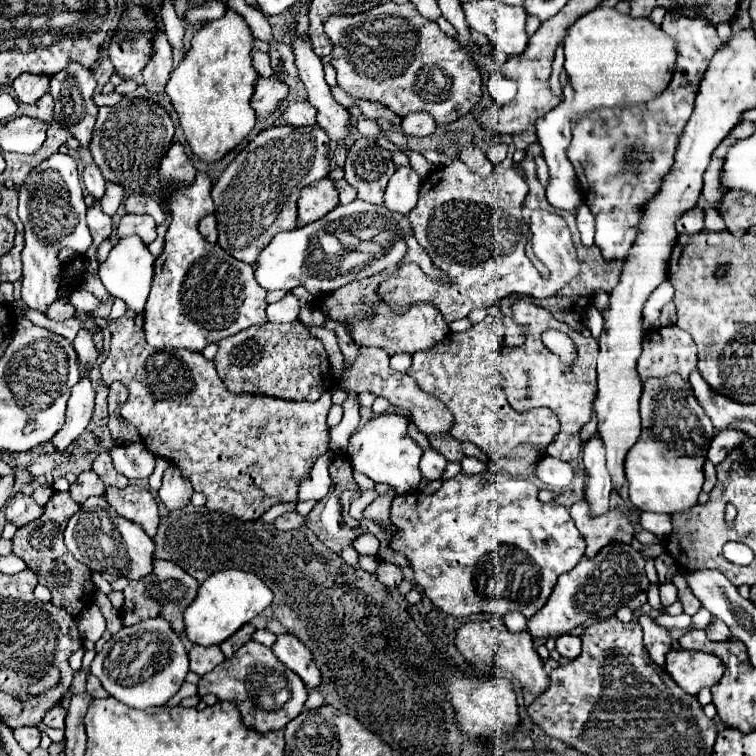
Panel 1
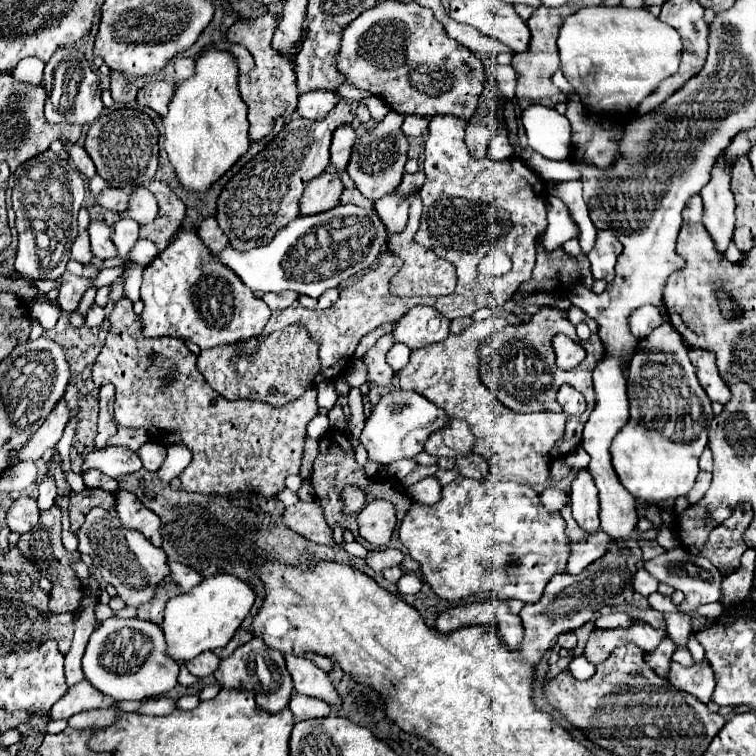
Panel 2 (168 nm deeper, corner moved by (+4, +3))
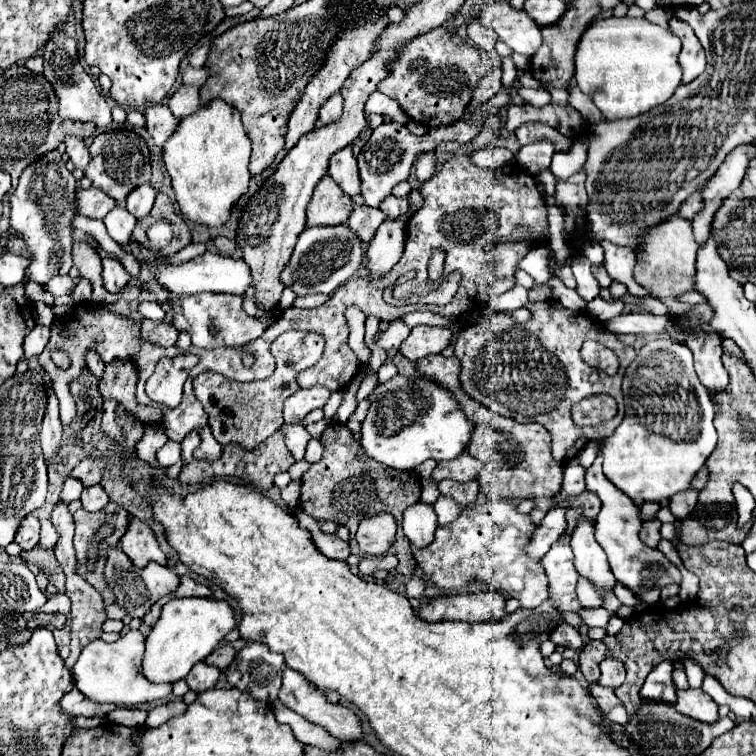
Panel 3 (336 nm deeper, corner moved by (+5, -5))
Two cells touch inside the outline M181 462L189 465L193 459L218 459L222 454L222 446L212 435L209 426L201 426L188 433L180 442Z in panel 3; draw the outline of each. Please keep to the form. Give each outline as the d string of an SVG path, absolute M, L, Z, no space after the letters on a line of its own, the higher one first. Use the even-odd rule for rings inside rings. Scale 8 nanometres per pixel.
M201 426L197 428L198 436L200 436L200 445L196 448L193 459L218 459L222 454L222 446L212 435L209 426Z
M193 430L188 433L184 440L180 442L181 446L181 462L185 465L189 465L193 461L196 448L200 445L200 436L198 436L197 430Z

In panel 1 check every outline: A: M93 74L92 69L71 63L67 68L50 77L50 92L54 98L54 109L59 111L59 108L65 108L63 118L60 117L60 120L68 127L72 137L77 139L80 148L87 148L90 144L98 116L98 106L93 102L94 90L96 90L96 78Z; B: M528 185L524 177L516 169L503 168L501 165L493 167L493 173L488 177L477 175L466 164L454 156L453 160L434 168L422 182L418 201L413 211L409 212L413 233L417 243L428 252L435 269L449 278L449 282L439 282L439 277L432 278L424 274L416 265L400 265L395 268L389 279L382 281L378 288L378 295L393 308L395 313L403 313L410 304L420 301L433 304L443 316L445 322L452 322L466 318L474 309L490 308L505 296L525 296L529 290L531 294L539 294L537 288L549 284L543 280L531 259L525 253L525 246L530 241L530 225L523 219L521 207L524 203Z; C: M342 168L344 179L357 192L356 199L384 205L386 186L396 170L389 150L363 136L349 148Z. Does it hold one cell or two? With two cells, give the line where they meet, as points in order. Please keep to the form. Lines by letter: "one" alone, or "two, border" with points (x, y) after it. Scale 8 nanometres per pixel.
A: one
B: one
C: one

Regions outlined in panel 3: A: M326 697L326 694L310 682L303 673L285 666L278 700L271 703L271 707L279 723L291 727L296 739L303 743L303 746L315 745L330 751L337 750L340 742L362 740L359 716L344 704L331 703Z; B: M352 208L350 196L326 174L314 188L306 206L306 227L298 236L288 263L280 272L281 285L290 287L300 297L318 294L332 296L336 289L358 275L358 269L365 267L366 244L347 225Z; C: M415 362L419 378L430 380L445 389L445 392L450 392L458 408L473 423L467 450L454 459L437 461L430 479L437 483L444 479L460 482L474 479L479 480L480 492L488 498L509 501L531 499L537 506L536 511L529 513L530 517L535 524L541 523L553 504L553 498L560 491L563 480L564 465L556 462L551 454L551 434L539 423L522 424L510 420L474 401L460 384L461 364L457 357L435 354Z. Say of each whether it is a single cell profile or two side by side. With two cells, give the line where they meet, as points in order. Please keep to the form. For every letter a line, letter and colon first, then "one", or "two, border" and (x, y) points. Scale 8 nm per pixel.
A: two, border (278, 700), (281, 700), (306, 719), (316, 722), (340, 741)
B: two, border (346, 224), (326, 224), (306, 226)
C: two, border (467, 450), (482, 465), (478, 476), (479, 479)

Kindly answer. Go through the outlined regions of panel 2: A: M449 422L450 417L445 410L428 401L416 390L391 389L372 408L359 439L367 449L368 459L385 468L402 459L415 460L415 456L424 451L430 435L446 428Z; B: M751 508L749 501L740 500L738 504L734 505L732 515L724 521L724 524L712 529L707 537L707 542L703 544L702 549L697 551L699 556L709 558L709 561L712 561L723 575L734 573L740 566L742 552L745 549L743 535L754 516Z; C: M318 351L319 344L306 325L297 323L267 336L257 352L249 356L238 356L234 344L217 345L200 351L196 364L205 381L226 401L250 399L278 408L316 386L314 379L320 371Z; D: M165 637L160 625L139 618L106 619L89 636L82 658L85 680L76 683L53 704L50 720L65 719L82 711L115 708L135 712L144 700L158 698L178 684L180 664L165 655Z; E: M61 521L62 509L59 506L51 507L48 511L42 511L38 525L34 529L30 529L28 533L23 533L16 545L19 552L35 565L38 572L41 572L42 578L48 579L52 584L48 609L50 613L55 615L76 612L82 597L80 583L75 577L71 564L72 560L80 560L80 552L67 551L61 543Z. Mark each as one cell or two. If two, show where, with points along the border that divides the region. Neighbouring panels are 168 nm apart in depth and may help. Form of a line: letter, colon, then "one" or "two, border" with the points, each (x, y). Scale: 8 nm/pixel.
A: one
B: one
C: one
D: two, border (85, 680), (88, 680), (99, 691), (116, 700), (141, 702)
E: one

